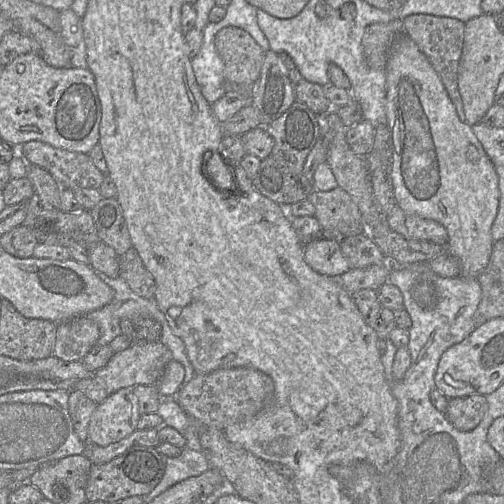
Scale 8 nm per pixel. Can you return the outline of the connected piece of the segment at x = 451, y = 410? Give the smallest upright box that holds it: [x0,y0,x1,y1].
[445,395,487,431]

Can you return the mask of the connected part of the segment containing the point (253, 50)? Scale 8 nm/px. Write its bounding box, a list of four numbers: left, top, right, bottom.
[215,26,265,84]

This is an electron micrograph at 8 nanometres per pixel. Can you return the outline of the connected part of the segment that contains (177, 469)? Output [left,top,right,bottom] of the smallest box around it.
[144,448,209,502]

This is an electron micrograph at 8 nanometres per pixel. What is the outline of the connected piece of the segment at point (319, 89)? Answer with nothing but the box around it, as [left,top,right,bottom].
[279,52,332,114]

